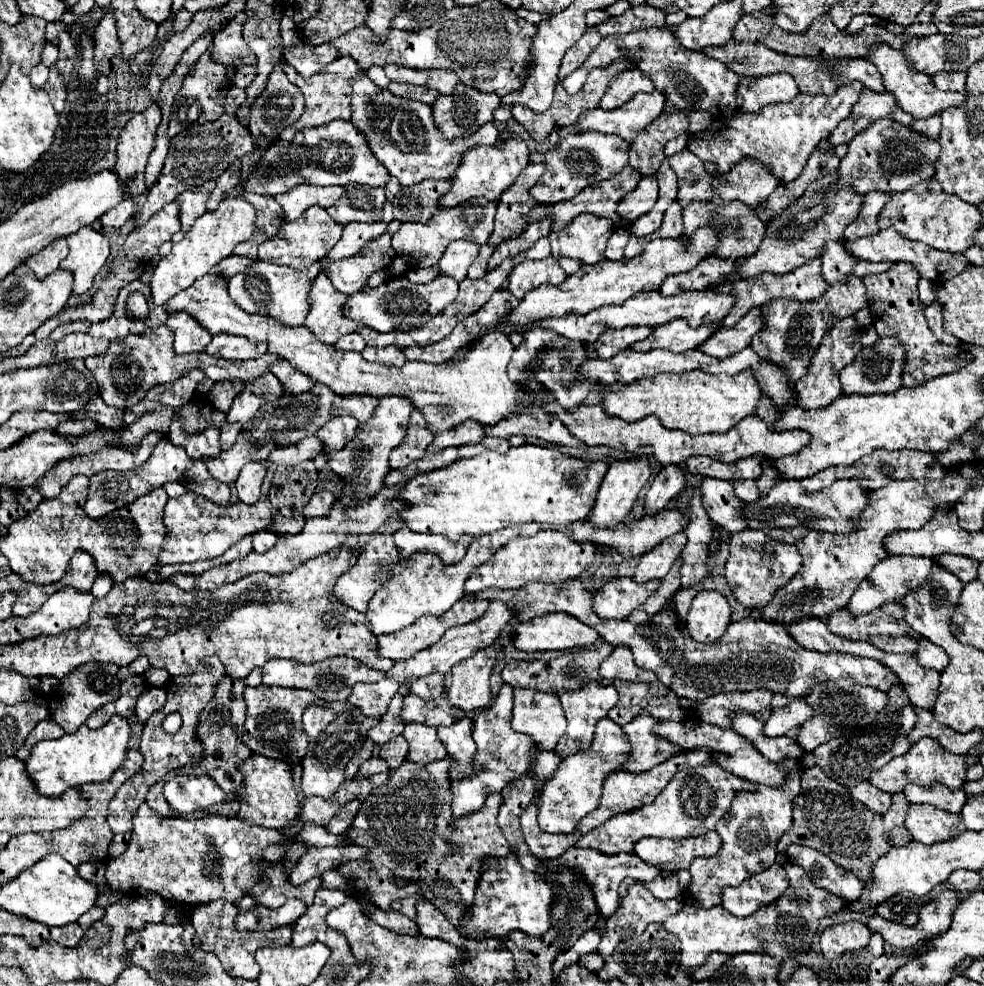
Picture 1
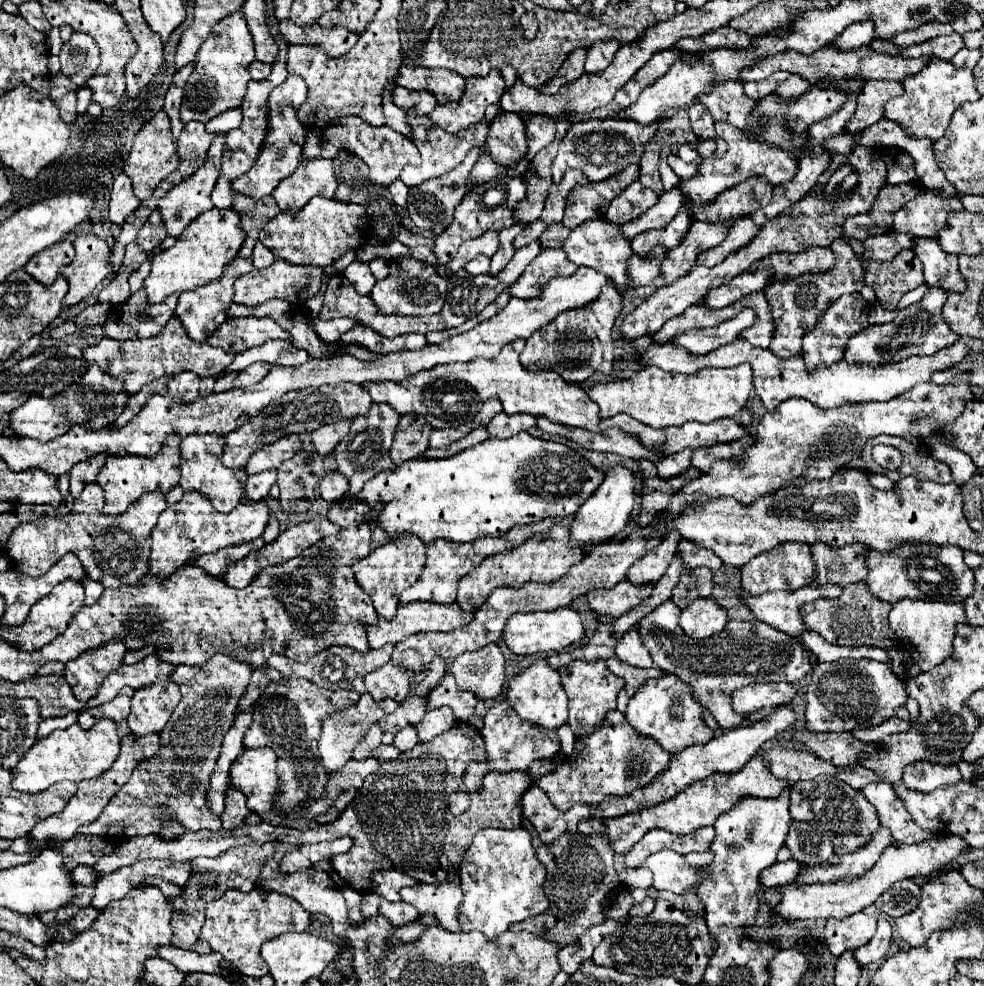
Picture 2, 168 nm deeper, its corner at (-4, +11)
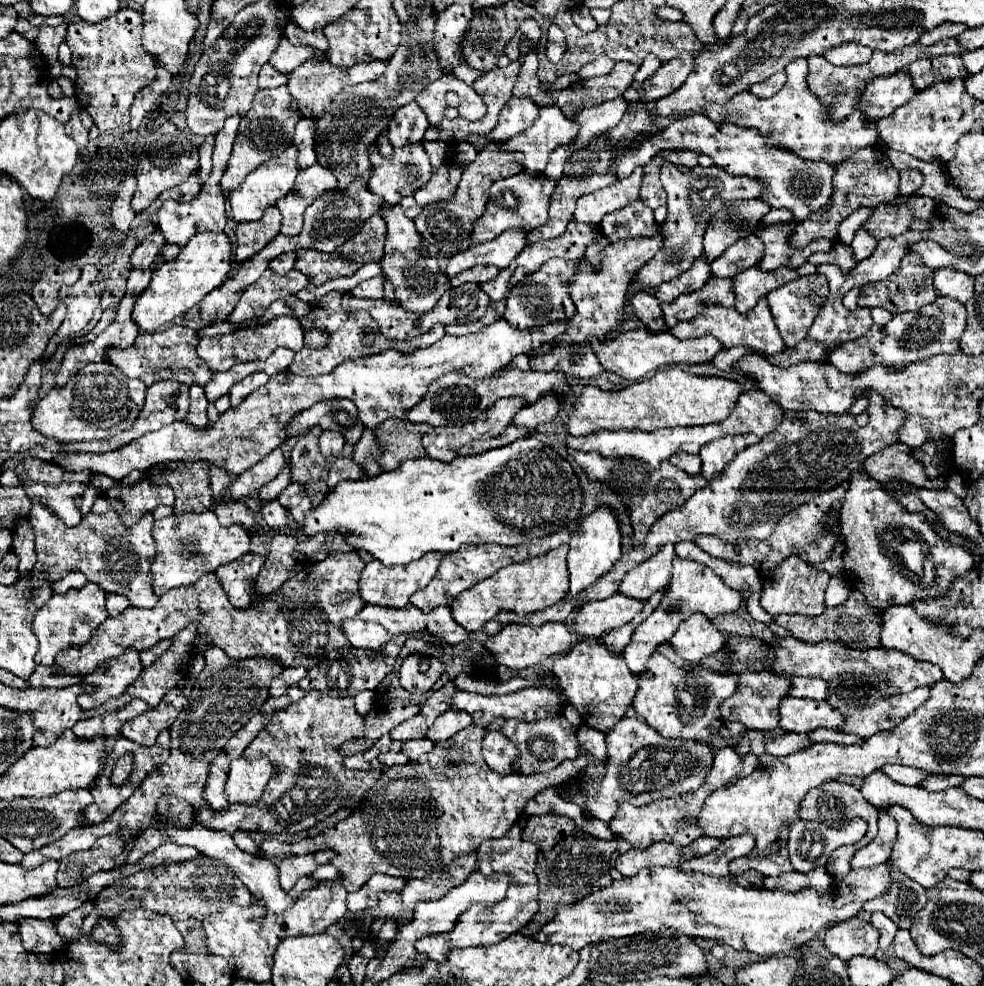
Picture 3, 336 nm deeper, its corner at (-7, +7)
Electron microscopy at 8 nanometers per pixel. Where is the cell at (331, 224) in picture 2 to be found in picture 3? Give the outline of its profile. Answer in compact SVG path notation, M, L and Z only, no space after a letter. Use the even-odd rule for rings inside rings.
M376 213L370 217L370 221L364 223L362 231L346 241L344 245L340 245L334 253L320 253L320 251L310 251L310 249L304 249L298 253L298 259L296 259L296 269L302 271L306 277L310 277L310 283L312 285L324 285L326 281L330 279L336 279L336 277L350 277L354 275L364 263L378 263L384 255L384 237L386 237L386 223L384 219Z

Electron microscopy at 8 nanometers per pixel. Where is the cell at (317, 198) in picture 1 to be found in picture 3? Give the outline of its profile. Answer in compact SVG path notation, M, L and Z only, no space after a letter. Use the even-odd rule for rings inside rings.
M312 165L298 173L292 191L278 201L278 209L284 217L282 233L284 235L298 235L302 229L302 215L314 199L318 199L324 191L334 191L338 185L336 177L324 169L322 165Z

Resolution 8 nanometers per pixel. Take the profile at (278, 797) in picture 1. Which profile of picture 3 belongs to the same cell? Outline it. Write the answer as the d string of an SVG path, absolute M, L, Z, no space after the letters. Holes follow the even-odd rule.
M258 757L258 759L234 759L230 763L230 773L226 781L226 799L228 803L256 803L272 773L274 767L268 757Z

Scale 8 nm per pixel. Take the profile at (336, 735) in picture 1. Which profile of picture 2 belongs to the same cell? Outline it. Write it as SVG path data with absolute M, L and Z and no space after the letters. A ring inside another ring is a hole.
M363 693L359 697L359 701L355 705L351 705L349 709L343 709L339 713L331 713L323 719L321 725L321 739L319 739L319 753L321 753L321 763L327 769L327 773L337 773L343 765L349 763L351 753L355 749L355 745L363 739L363 735L369 731L369 727L373 723L377 723L381 717L393 713L399 707L399 703L395 703L393 699L385 699L381 703L373 701L373 697L369 693Z

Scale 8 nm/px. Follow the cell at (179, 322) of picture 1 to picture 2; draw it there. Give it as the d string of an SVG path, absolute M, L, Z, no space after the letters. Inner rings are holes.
M235 257L235 261L231 261L231 265L227 265L227 269L223 271L223 277L219 277L219 281L213 281L211 285L203 285L199 289L193 289L191 293L181 293L175 315L181 319L183 329L187 331L187 335L193 341L207 341L207 337L211 337L211 333L215 333L215 329L227 319L225 311L233 301L233 283L237 277L251 273L253 271L253 263L251 259L243 259L243 257Z

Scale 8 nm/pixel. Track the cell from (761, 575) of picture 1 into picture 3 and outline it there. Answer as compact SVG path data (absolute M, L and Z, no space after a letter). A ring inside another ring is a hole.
M796 555L788 557L782 565L778 565L764 579L764 591L762 591L762 597L760 597L760 605L772 617L780 615L780 613L798 613L798 615L816 617L818 613L824 613L824 609L826 609L824 593L826 593L828 581L830 581L830 575L826 571L816 571L814 567L810 567L810 563L802 561Z

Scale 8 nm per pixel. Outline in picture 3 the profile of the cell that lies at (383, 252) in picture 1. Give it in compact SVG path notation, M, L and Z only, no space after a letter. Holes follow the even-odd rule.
M376 275L368 281L362 281L350 293L360 299L382 299L384 297L384 277Z

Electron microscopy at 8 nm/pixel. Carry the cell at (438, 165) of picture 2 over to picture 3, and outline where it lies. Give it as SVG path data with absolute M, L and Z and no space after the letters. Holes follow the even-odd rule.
M454 161L444 163L432 175L432 179L418 189L418 193L414 195L416 203L420 207L426 207L426 205L430 205L434 201L450 201L450 199L454 199L460 175L462 175L462 171L460 171L458 163L454 163Z

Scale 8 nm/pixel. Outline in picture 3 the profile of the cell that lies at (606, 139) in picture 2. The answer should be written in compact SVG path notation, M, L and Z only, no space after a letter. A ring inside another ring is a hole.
M694 113L684 119L678 119L668 125L662 133L654 137L646 137L640 143L640 149L620 149L616 159L618 179L628 177L634 167L646 165L654 155L660 151L682 151L682 149L694 149L700 155L708 155L714 159L718 167L722 167L726 173L734 177L750 177L762 183L764 193L760 195L762 201L766 201L772 209L790 209L794 215L794 221L804 221L810 213L822 209L832 193L832 177L834 177L834 165L830 161L806 161L802 157L794 157L788 149L774 149L774 145L766 145L766 139L758 133L758 129L742 129L734 123L714 123L704 113Z

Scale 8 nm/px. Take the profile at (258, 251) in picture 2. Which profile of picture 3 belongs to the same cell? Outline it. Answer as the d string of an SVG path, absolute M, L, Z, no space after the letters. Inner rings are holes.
M282 253L274 261L270 261L270 269L276 271L278 275L286 275L288 271L294 269L294 261L296 261L296 253Z

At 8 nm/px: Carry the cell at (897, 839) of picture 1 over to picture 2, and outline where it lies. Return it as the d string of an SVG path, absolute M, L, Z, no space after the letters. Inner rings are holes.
M869 783L863 789L863 795L871 805L875 805L879 821L883 827L891 829L893 841L901 843L921 843L935 833L921 829L907 809L897 801L897 795L889 783Z

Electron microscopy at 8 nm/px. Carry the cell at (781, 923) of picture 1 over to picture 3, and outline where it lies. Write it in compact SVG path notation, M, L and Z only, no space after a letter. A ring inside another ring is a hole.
M882 811L878 815L878 835L876 839L862 847L854 857L852 857L852 867L876 867L880 863L886 863L890 853L892 853L892 845L896 841L896 821L894 817L890 817L886 811Z

